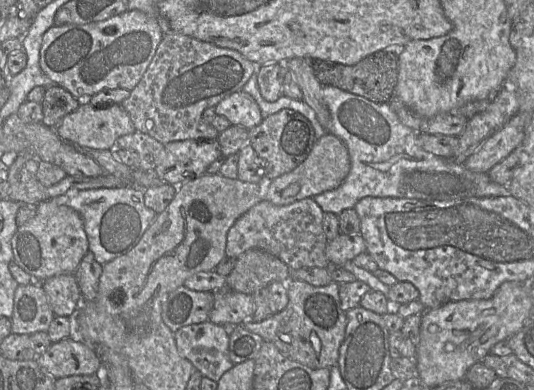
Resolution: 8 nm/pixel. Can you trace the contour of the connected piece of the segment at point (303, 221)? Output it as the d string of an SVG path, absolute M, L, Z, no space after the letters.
M310 197L282 206L262 200L239 217L228 231L226 256L237 258L249 249L259 249L276 256L292 270L308 267L332 270L341 267L351 272L358 281L366 283L371 290L381 292L388 298L390 287L382 283L373 273L356 266L351 261L342 266L335 266L329 261L325 254L328 239L323 231L323 216L324 211Z

